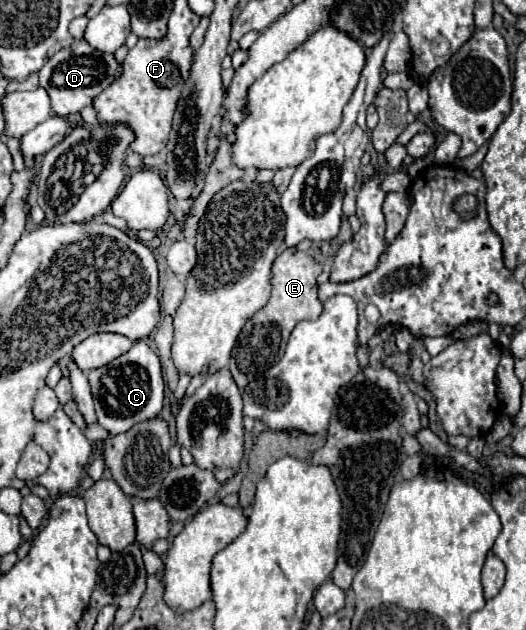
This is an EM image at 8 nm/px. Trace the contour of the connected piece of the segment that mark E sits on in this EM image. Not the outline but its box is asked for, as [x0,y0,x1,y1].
[230,246,324,390]

